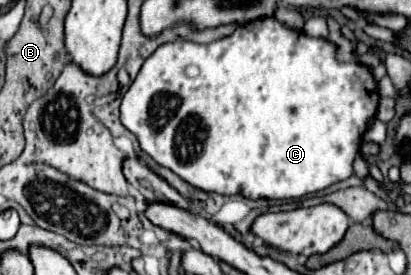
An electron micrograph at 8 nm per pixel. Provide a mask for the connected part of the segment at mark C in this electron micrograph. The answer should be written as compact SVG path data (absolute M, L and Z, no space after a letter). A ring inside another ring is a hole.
M264 17L250 21L246 25L240 25L230 37L212 41L208 45L198 45L192 41L178 39L174 43L166 43L158 47L142 65L138 77L122 97L120 107L120 121L122 125L132 131L140 143L140 149L146 151L158 165L168 167L178 177L182 177L192 187L200 187L202 191L214 191L220 195L242 195L248 199L294 199L304 197L316 191L322 191L342 179L348 179L352 175L352 161L362 145L362 133L366 131L368 123L374 119L376 107L378 107L378 87L372 77L372 71L366 65L360 63L338 63L336 59L336 47L326 39L314 39L304 35L304 31L288 29L286 25L278 23L274 17ZM192 65L196 75L186 75L184 69Z

